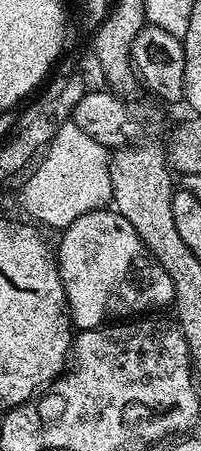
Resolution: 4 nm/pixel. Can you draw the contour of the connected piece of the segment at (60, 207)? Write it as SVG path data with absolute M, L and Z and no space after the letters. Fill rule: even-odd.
M71 119L65 120L65 125L55 126L45 161L32 169L24 185L24 203L31 220L63 231L74 219L103 210L112 200L109 160L109 150L102 143L94 143Z

